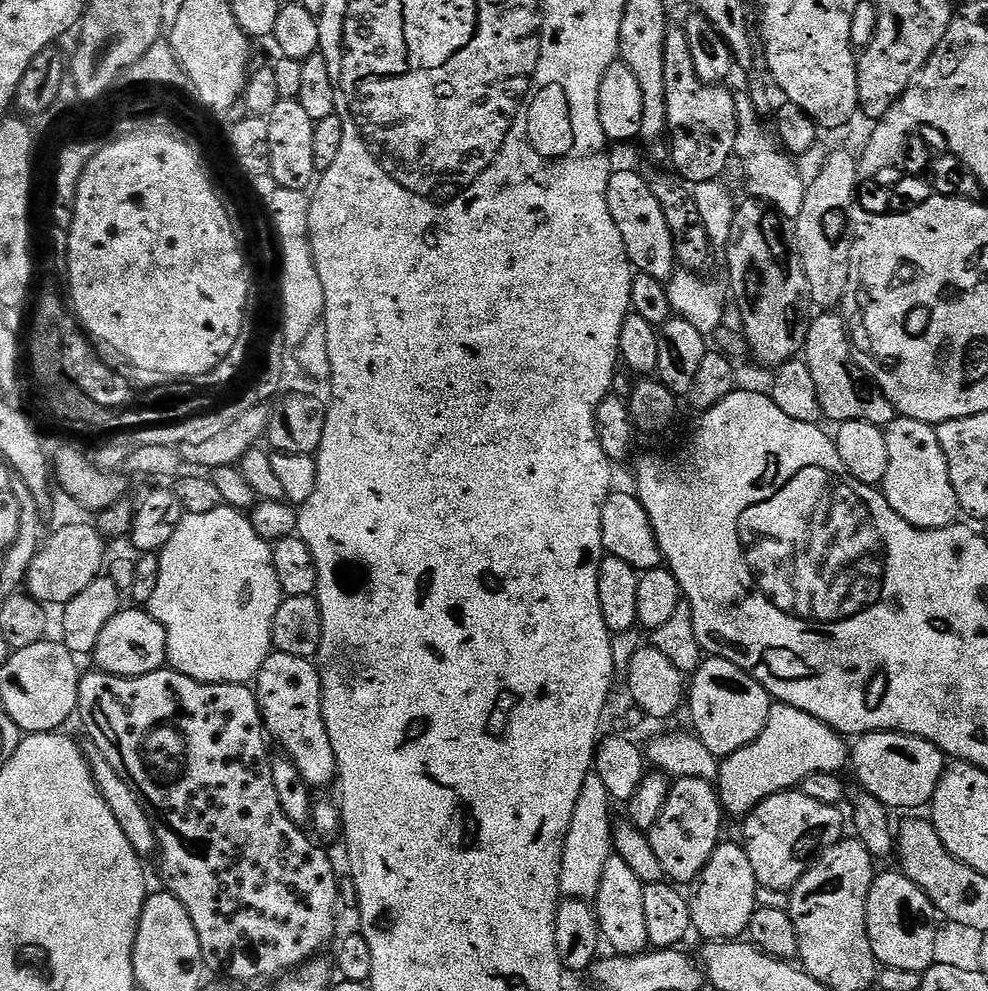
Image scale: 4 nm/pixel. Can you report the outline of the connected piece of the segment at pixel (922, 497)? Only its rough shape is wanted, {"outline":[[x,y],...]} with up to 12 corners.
{"outline":[[897,415],[884,428],[882,491],[915,528],[961,515],[935,427]]}

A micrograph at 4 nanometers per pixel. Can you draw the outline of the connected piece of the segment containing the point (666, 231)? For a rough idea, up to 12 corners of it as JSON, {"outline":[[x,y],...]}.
{"outline":[[647,179],[606,186],[633,269],[671,280],[676,243]]}

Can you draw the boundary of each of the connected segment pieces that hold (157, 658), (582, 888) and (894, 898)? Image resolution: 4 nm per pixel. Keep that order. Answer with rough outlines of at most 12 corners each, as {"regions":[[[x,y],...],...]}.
{"regions":[[[143,607],[106,622],[91,659],[145,676],[168,664],[166,630]],[[588,775],[562,854],[560,891],[595,901],[614,854],[612,795]],[[903,871],[870,886],[866,926],[883,967],[921,974],[938,913]]]}

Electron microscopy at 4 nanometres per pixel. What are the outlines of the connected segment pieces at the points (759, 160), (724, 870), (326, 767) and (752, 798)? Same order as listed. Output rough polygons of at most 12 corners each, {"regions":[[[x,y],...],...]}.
{"regions":[[[736,90],[735,159],[747,195],[795,220],[807,183]],[[722,842],[690,892],[695,935],[743,937],[756,912],[754,866]],[[273,651],[254,691],[267,735],[319,790],[337,779],[317,665]],[[789,704],[720,760],[720,806],[743,818],[812,772],[850,744]]]}

